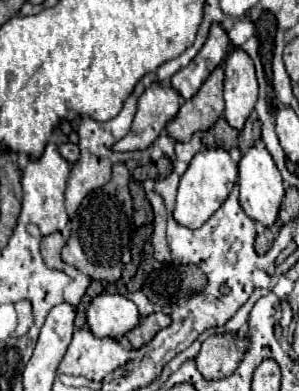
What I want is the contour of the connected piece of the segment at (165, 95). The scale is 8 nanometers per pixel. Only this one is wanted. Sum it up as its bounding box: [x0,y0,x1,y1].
[113,84,181,152]

